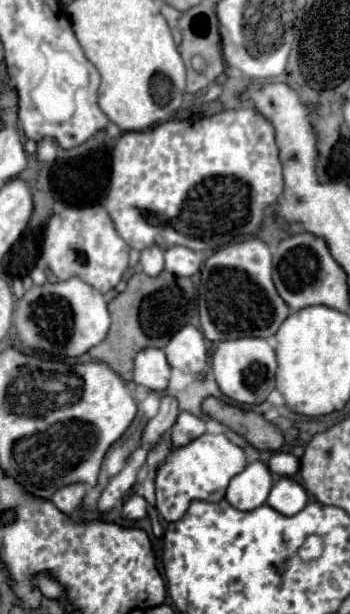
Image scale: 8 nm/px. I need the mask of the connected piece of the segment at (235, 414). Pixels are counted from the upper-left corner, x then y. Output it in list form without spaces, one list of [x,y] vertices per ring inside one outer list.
[[[206,398],[202,402],[202,412],[208,414],[210,418],[218,420],[220,424],[232,428],[248,444],[252,444],[254,448],[258,448],[262,452],[266,452],[266,450],[274,452],[276,448],[282,446],[284,436],[280,436],[280,430],[256,412],[248,412],[238,406],[230,406],[218,398]]]

